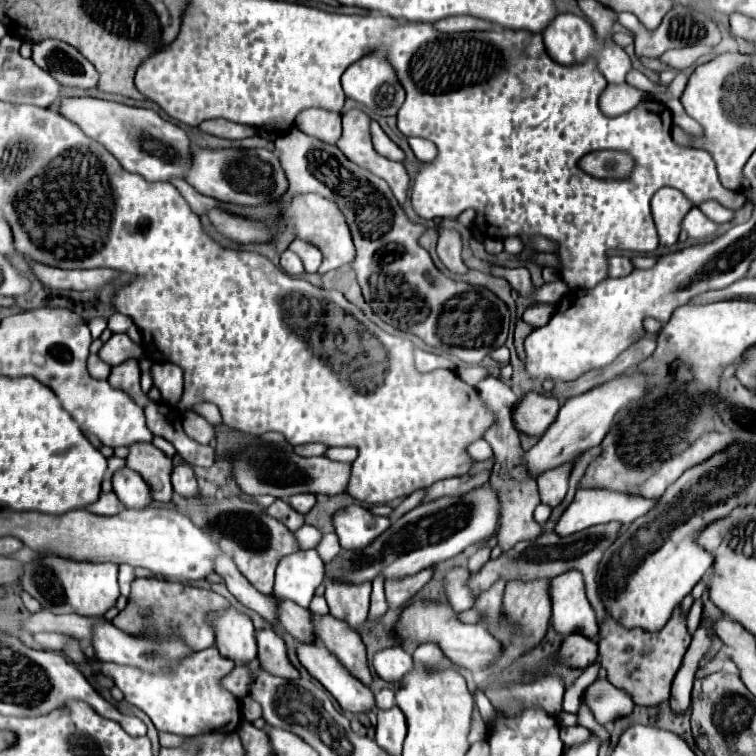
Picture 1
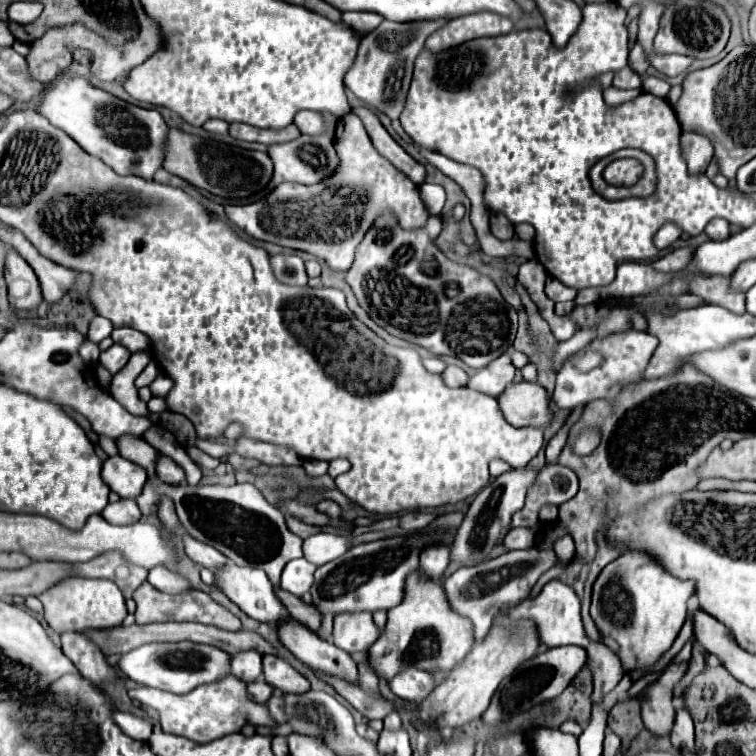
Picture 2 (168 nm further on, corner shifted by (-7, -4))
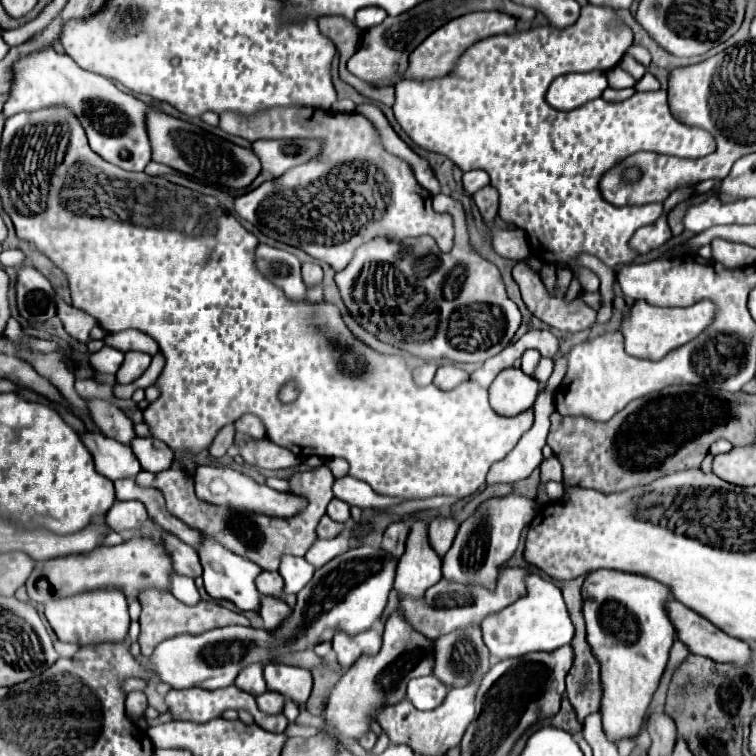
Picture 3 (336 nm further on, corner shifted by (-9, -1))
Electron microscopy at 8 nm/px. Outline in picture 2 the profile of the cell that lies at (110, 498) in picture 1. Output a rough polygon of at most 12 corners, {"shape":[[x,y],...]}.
{"shape":[[135,499],[109,503],[101,515],[113,525],[141,519]]}

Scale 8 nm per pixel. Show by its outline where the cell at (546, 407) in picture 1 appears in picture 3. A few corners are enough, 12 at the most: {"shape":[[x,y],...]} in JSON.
{"shape":[[519,368],[503,370],[489,388],[501,416],[533,408],[539,382]]}

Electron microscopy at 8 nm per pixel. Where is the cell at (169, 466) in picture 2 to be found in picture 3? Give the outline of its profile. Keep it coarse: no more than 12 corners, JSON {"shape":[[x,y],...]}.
{"shape":[[135,438],[133,454],[147,472],[173,466],[171,448],[155,438]]}

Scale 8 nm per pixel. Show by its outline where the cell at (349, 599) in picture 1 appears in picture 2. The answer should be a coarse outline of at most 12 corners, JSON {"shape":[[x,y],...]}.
{"shape":[[369,613],[335,617],[333,643],[349,655],[381,631]]}

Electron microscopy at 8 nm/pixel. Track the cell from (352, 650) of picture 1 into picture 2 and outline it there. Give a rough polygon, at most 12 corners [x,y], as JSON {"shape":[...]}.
{"shape":[[275,587],[285,609],[311,631],[321,627],[321,615],[313,605]]}

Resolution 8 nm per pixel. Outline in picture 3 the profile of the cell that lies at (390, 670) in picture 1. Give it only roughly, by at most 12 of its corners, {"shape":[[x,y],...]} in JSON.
{"shape":[[437,676],[407,682],[407,698],[417,710],[433,710],[447,696]]}

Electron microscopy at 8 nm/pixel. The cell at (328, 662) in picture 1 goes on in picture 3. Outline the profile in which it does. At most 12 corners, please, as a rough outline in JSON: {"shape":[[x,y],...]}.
{"shape":[[263,596],[259,614],[265,630],[277,630],[291,608],[281,598]]}

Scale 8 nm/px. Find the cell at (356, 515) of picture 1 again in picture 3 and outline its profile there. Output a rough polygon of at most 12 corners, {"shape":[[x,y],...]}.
{"shape":[[197,466],[201,500],[291,518],[307,500],[233,468]]}

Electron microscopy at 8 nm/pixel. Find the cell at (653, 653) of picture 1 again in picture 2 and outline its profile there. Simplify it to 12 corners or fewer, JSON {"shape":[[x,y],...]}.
{"shape":[[671,663],[659,681],[645,689],[645,727],[663,737],[675,721],[673,685],[687,663]]}

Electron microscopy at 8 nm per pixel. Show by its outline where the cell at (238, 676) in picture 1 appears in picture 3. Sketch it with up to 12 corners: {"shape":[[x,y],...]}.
{"shape":[[267,690],[257,696],[257,706],[267,714],[279,714],[283,698]]}

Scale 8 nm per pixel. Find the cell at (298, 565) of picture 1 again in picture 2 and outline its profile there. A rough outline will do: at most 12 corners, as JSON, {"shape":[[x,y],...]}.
{"shape":[[307,559],[289,561],[281,589],[297,597],[313,585],[315,569]]}

